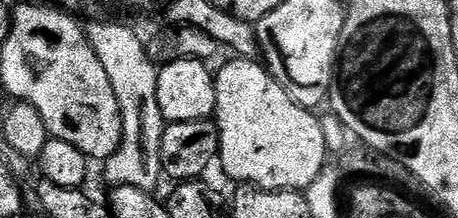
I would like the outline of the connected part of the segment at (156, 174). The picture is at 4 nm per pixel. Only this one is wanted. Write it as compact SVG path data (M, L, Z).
M86 22L87 42L102 63L122 112L123 142L118 152L105 161L106 178L112 186L130 186L153 191L163 177L161 138L166 125L157 100L156 64L149 60L147 47L130 28L114 22Z

